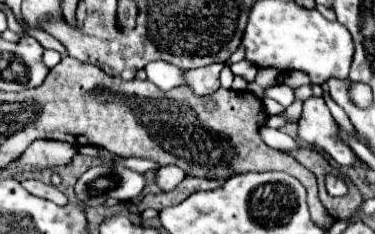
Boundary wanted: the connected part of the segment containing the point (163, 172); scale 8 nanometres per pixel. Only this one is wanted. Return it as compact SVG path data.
M166 166L156 172L156 182L162 190L172 190L180 180L184 180L184 170L176 166Z

